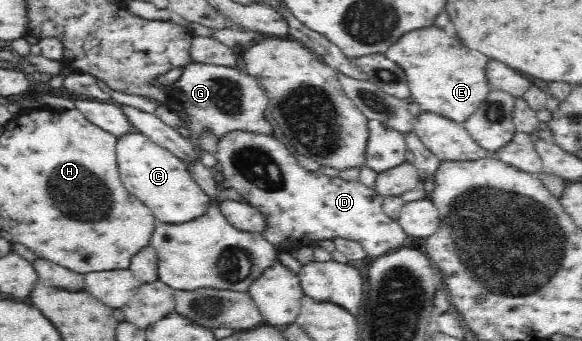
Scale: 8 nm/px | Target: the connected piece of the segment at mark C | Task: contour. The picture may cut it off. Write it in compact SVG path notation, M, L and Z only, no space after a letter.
M129 132L119 137L117 159L123 187L129 191L129 195L137 197L145 207L149 207L157 221L167 225L181 225L207 213L209 199L195 183L187 165L145 134Z

